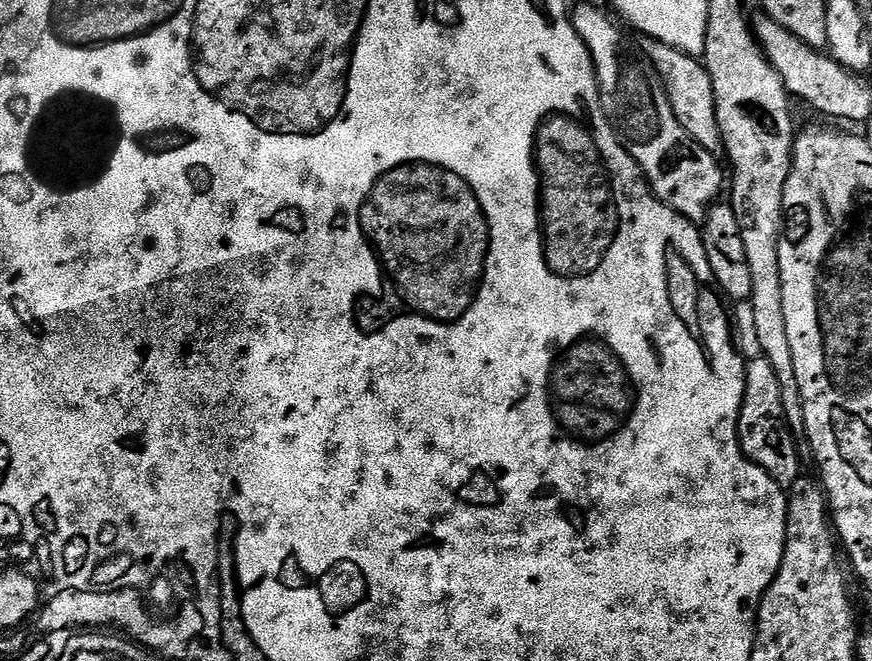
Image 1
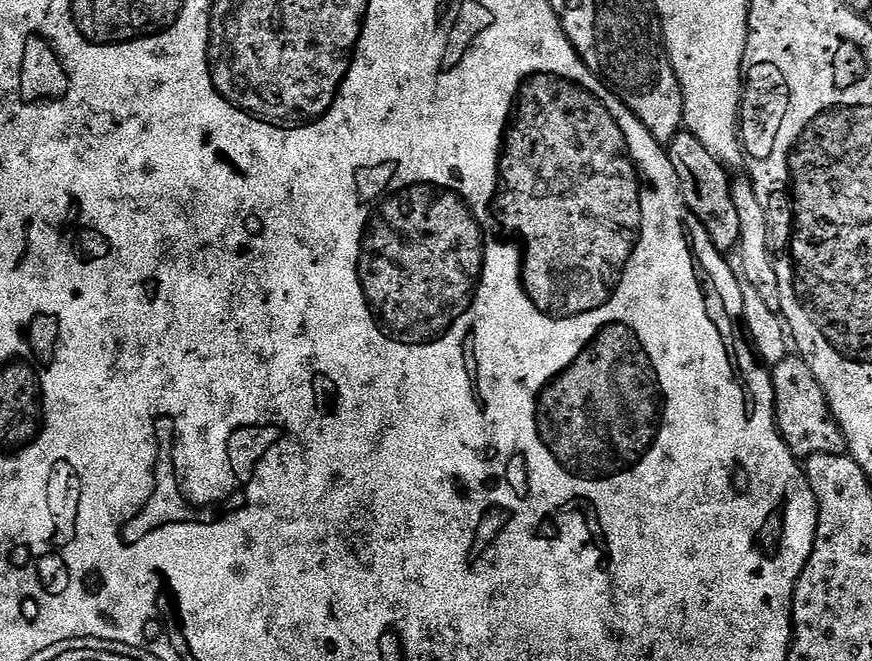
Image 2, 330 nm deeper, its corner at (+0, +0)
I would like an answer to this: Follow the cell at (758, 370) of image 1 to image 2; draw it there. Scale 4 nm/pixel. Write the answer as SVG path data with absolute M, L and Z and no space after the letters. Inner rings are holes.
M789 354L782 362L771 365L772 385L774 386L774 406L776 407L776 429L786 442L793 456L807 458L814 454L845 455L848 443L832 417L830 406L826 402L826 394L822 386L818 386L818 378L814 378L814 370L806 366L799 354Z

